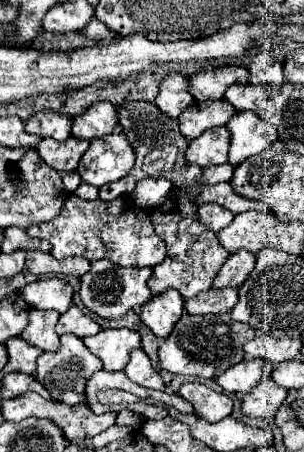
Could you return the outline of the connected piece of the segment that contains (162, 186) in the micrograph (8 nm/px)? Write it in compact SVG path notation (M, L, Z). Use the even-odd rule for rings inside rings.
M141 179L133 191L133 199L137 207L153 209L165 203L165 195L169 193L173 185L165 179Z

